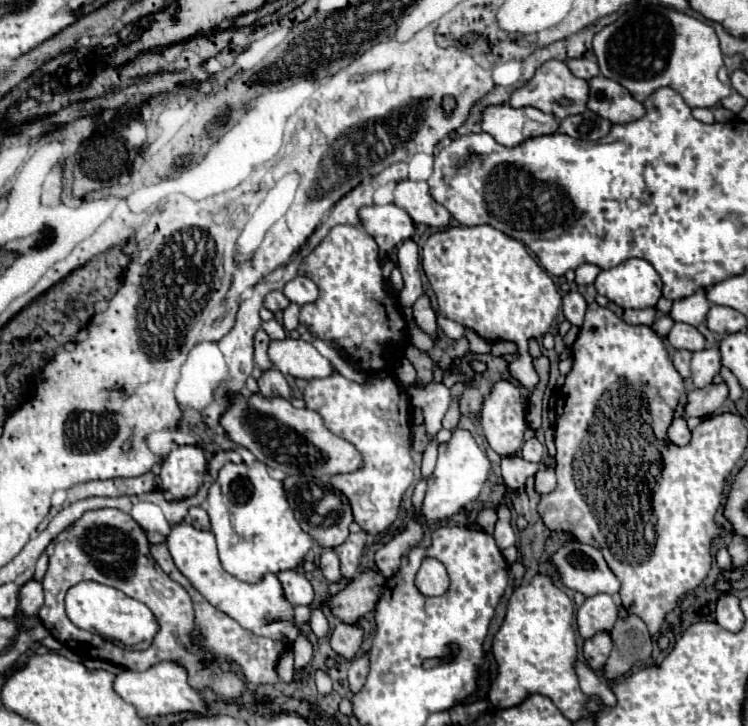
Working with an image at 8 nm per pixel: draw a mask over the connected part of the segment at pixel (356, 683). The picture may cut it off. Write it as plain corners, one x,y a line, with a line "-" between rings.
357,656
349,668
349,688
351,692
359,692
367,680
369,674
369,660

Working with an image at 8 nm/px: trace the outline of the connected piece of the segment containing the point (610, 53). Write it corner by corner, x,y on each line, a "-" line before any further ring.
663,4
627,10
593,36
593,52
601,74
623,84
639,102
663,86
679,92
689,108
711,108
731,94
731,88
717,78
723,54
713,26

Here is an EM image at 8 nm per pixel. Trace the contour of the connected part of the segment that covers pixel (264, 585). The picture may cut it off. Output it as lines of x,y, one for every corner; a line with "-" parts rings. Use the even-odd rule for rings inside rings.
183,520
179,524
171,526
171,532
165,538
165,544
171,552
171,558
179,572
211,602
215,608
237,620
243,628
259,634
259,636
271,636
275,640
279,638
289,638
293,644
295,638
303,632
293,624
293,608
287,602
283,594
283,586
277,580
275,574
265,574
257,584
243,582
229,572
223,570
219,556
217,556
217,546
215,546
215,536
213,532
207,530
197,530
191,522
-
271,618
271,622
267,622

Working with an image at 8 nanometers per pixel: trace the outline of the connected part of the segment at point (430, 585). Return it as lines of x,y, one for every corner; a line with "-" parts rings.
428,561
424,567
420,567
416,574
415,586
425,596
439,596
447,590
450,584
449,576
443,564
439,561

